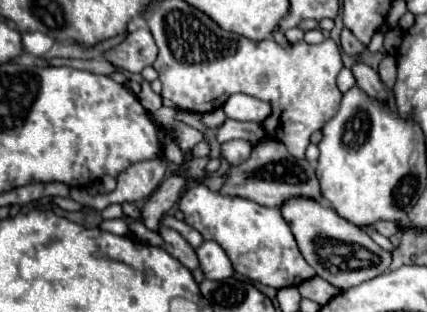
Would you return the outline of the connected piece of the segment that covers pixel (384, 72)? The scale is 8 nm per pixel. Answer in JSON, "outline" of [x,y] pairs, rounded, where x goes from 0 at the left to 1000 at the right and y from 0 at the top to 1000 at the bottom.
{"outline":[[[902,173],[892,205],[888,205],[888,250],[906,282],[920,282],[925,250],[930,250],[930,218],[925,218],[925,186]]]}

